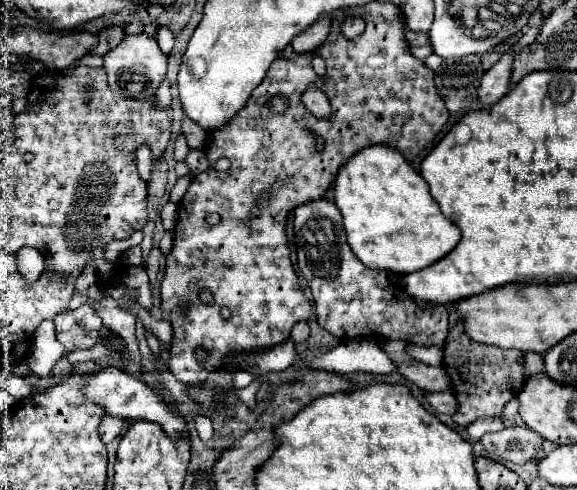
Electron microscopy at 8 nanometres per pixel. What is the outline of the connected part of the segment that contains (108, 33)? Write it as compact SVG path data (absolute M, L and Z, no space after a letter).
M118 25L104 27L104 29L98 33L98 39L100 39L100 43L92 49L92 53L104 57L110 49L114 49L114 47L124 39L124 27L118 27Z

